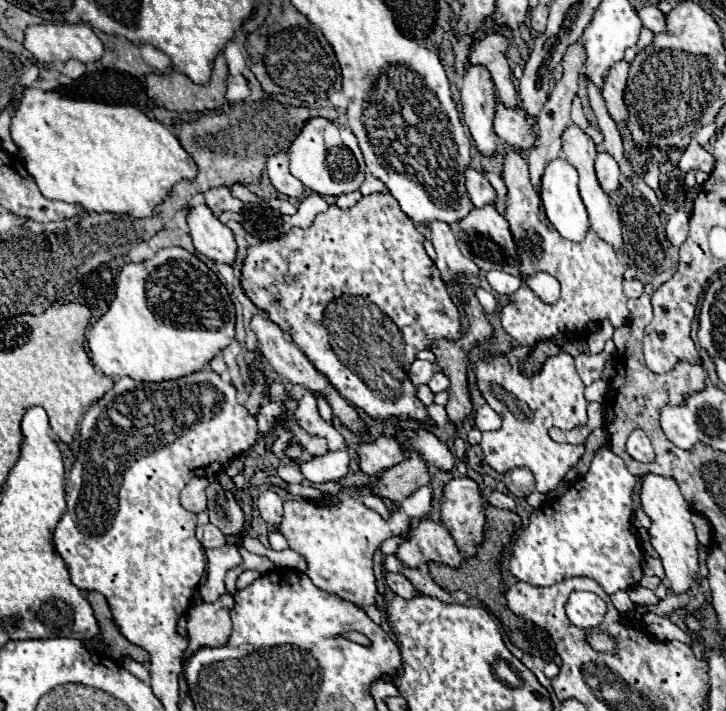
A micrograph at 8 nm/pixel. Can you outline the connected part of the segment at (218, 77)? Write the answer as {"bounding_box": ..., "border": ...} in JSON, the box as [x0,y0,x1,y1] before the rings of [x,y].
{"bounding_box":[146,54,228,112],"border":[[[220,54],[214,62],[214,70],[212,70],[212,80],[206,86],[194,84],[188,76],[180,74],[180,72],[172,72],[168,74],[150,74],[146,78],[146,94],[160,106],[164,106],[166,110],[174,110],[174,112],[202,112],[202,110],[218,110],[224,104],[224,94],[226,94],[226,78],[228,78],[228,68],[226,68],[226,60]]]}

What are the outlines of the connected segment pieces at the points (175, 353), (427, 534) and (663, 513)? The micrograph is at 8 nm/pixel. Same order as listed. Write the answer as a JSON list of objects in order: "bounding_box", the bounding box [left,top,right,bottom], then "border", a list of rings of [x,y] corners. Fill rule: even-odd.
[{"bounding_box":[88,246,234,382],"border":[[[172,246],[162,248],[146,262],[126,264],[122,268],[116,296],[108,312],[88,332],[88,348],[92,364],[106,376],[130,376],[140,382],[176,380],[206,368],[210,360],[234,340],[234,322],[234,304],[218,276],[214,276],[214,272],[188,250]]]},{"bounding_box":[396,520,464,568],"border":[[[422,520],[420,528],[410,532],[410,538],[398,546],[396,556],[410,568],[418,568],[426,562],[440,562],[450,568],[458,568],[464,560],[450,532],[442,524],[430,520]]]},{"bounding_box":[640,474,698,594],"border":[[[658,474],[644,476],[640,498],[642,498],[642,510],[652,518],[652,528],[648,532],[652,538],[652,546],[656,548],[664,564],[668,584],[676,594],[682,594],[696,582],[698,574],[698,540],[694,526],[690,522],[692,512],[684,496],[680,494],[678,484],[672,478],[664,478]]]}]

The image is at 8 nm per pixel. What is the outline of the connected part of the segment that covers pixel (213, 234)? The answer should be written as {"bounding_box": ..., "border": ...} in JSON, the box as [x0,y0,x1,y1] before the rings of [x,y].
{"bounding_box":[188,206,238,266],"border":[[[192,206],[188,210],[188,226],[198,252],[216,262],[230,266],[234,264],[238,250],[234,232],[226,224],[222,224],[208,206]]]}

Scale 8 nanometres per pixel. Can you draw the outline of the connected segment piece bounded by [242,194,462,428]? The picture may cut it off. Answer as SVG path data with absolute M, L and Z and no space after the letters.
M390 194L364 196L346 210L332 204L328 212L316 216L310 228L288 228L276 240L250 246L242 268L242 286L252 302L292 336L306 358L324 372L350 404L374 420L394 416L398 420L422 422L426 428L436 426L428 416L428 408L418 400L416 386L408 380L408 368L416 352L432 348L436 340L458 340L462 324L458 308L440 280L438 268L424 250L424 236Z

